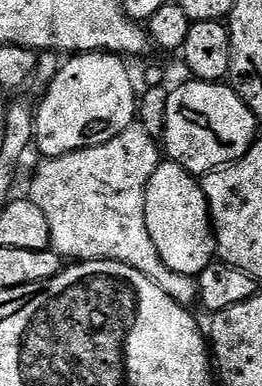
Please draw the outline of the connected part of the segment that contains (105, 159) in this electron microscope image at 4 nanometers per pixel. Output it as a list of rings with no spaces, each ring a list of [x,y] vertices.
[[[136,122],[109,138],[109,142],[44,159],[31,180],[29,199],[41,206],[49,222],[50,249],[64,261],[116,260],[133,266],[133,270],[141,270],[157,282],[182,308],[191,310],[199,304],[196,277],[169,270],[161,262],[153,238],[149,238],[149,226],[145,226],[147,183],[160,162],[156,137]]]

